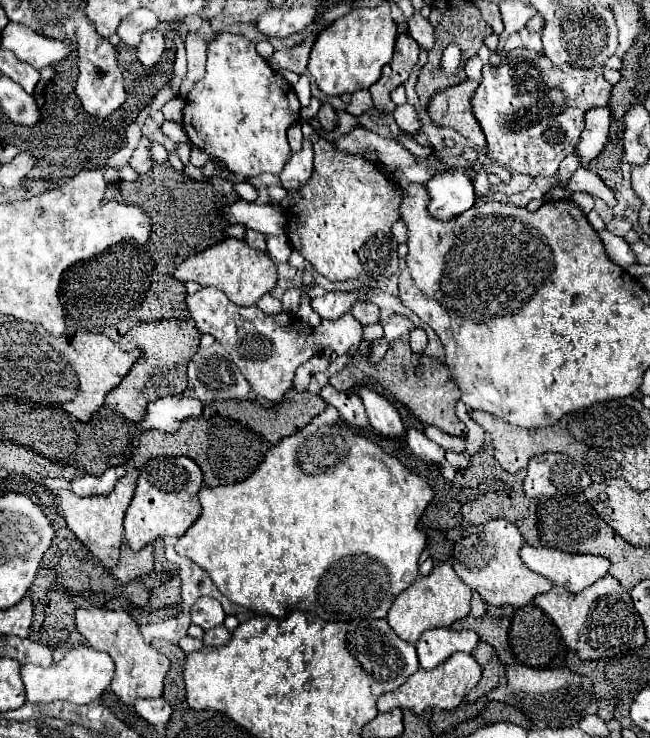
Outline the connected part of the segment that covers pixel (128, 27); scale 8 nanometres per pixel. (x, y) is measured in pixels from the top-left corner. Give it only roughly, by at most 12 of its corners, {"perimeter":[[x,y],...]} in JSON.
{"perimeter":[[137,9],[122,21],[118,35],[136,47],[160,19],[148,9]]}

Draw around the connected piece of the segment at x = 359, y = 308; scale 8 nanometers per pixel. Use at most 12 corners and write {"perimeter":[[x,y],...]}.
{"perimeter":[[356,301],[350,313],[362,323],[380,323],[380,309]]}

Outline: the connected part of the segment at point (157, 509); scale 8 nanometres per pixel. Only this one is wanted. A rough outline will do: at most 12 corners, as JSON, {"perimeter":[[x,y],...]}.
{"perimeter":[[150,459],[124,517],[128,545],[182,537],[200,517],[202,471]]}

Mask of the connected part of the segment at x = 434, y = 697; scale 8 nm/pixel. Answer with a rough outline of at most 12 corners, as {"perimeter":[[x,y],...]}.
{"perimeter":[[454,653],[378,699],[378,711],[456,709],[480,681],[472,655]]}

